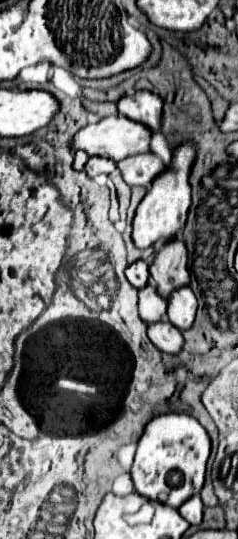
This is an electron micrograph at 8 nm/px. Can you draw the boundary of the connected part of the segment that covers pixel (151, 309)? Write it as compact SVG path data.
M152 279L144 289L138 291L138 299L138 315L146 325L160 321L166 313L166 301L156 293L156 285L152 283Z

